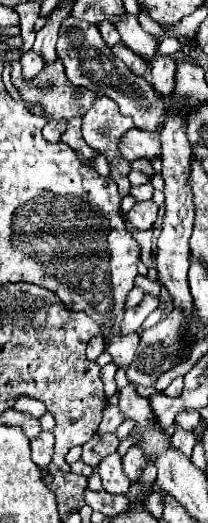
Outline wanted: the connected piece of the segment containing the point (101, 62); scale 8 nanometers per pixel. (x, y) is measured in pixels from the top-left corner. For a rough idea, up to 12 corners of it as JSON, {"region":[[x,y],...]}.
{"region":[[64,18],[56,52],[72,84],[114,100],[136,128],[160,130],[164,106],[98,26]]}

